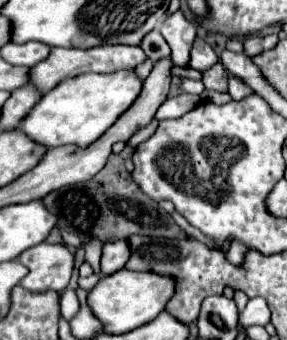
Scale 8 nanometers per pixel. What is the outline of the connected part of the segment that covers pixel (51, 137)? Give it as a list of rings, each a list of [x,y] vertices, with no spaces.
[[[133,68],[111,72],[107,76],[91,72],[87,76],[75,76],[75,80],[63,80],[63,84],[55,86],[51,92],[47,92],[47,96],[43,96],[43,100],[31,110],[19,128],[47,148],[65,144],[77,144],[81,148],[89,146],[135,102],[141,86],[143,82]]]

